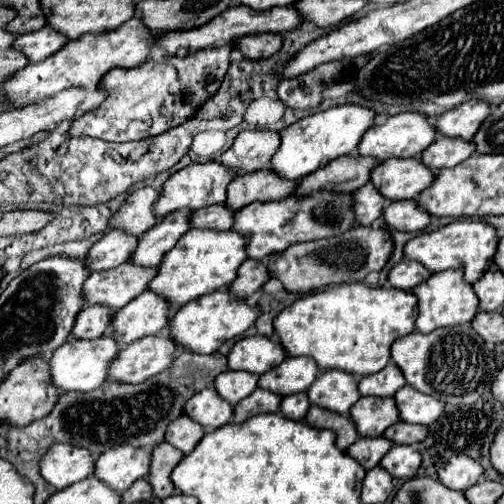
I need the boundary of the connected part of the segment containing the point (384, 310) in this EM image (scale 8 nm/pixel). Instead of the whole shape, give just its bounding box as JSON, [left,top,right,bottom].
[274,283,416,377]

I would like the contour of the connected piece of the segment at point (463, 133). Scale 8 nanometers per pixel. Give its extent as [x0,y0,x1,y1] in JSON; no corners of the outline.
[434,99,492,139]

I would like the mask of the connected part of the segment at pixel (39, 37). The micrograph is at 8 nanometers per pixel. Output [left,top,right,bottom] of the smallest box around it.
[16,27,66,63]

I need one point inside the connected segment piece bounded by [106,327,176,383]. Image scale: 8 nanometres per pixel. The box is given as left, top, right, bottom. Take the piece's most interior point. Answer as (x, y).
(136, 362)

